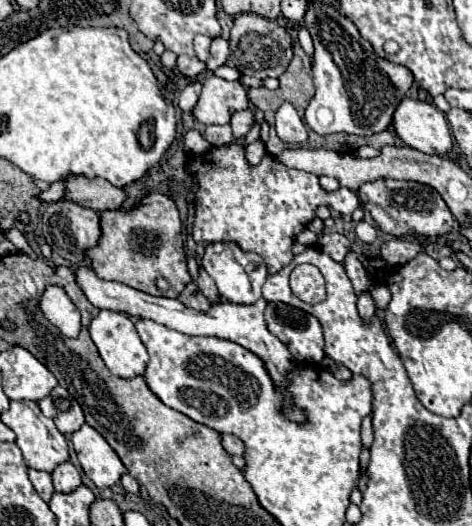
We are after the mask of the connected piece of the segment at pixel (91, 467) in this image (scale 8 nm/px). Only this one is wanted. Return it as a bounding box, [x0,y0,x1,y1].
[71,423,127,487]

